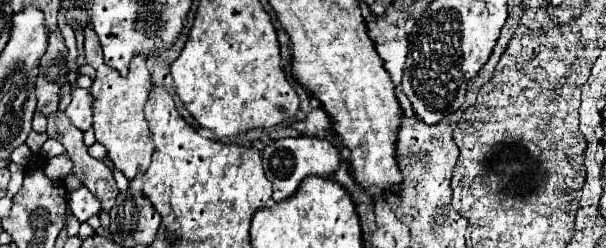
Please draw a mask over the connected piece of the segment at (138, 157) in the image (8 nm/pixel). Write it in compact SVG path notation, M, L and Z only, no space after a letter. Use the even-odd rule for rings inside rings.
M91 25L89 29L85 29L85 57L87 57L87 63L97 71L97 77L93 79L93 85L91 85L91 93L95 97L95 103L93 103L95 137L101 145L107 147L115 167L121 169L125 177L131 181L139 171L145 171L149 167L151 155L153 155L151 131L143 115L143 107L151 91L151 75L147 69L147 59L143 55L135 55L131 59L129 73L123 77L119 71L105 65L101 45L97 41L97 33L93 33Z

